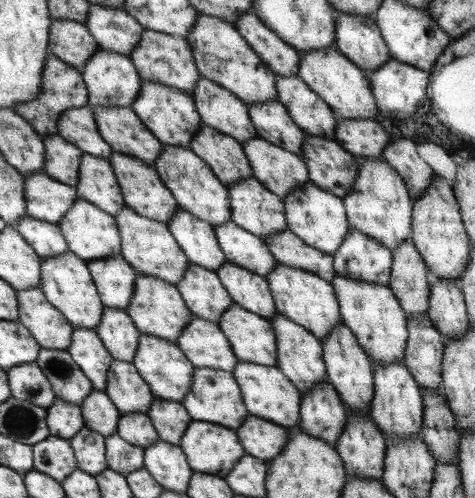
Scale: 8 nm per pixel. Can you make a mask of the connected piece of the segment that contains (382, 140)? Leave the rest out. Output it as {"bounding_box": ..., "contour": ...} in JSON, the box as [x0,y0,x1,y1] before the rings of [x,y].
{"bounding_box":[334,118,390,160],"contour":[[[336,118],[334,141],[350,155],[382,160],[390,136],[373,120]]]}

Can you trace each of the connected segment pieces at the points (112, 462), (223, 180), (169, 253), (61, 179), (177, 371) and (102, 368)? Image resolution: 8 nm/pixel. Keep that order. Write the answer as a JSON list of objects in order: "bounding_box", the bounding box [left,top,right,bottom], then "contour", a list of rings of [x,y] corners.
[{"bounding_box":[104,433,144,476],"contour":[[[117,433],[104,437],[105,467],[125,476],[143,466],[144,450],[125,442]]]},{"bounding_box":[188,124,252,187],"contour":[[[200,124],[188,149],[204,160],[217,181],[225,187],[251,177],[252,170],[242,144],[215,128]]]},{"bounding_box":[114,207,188,284],"contour":[[[123,207],[114,217],[121,241],[120,255],[136,272],[145,276],[154,276],[167,284],[177,284],[188,267],[188,259],[177,246],[166,224],[139,216],[127,207]]]},{"bounding_box":[41,134,81,187],"contour":[[[58,134],[41,136],[44,144],[42,172],[52,180],[69,187],[77,187],[77,173],[81,151]]]},{"bounding_box":[132,333,194,403],"contour":[[[140,333],[132,365],[154,397],[180,403],[192,383],[194,366],[183,356],[176,343]]]},{"bounding_box":[66,328,112,392],"contour":[[[87,328],[73,330],[66,351],[81,372],[90,380],[92,390],[104,392],[106,372],[112,358],[105,350],[97,333]]]}]

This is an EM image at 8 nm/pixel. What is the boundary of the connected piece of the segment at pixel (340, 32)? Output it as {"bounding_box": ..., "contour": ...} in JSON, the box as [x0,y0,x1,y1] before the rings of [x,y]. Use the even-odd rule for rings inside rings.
{"bounding_box":[333,12,391,73],"contour":[[[340,12],[334,23],[336,35],[333,48],[361,71],[373,73],[391,59],[373,16]]]}

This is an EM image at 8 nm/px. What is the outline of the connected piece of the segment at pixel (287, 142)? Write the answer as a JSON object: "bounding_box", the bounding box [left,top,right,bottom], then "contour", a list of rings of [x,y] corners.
{"bounding_box":[247,100,305,158],"contour":[[[277,100],[249,105],[247,116],[249,116],[249,122],[253,125],[257,137],[302,158],[305,134],[291,121],[287,110]]]}

